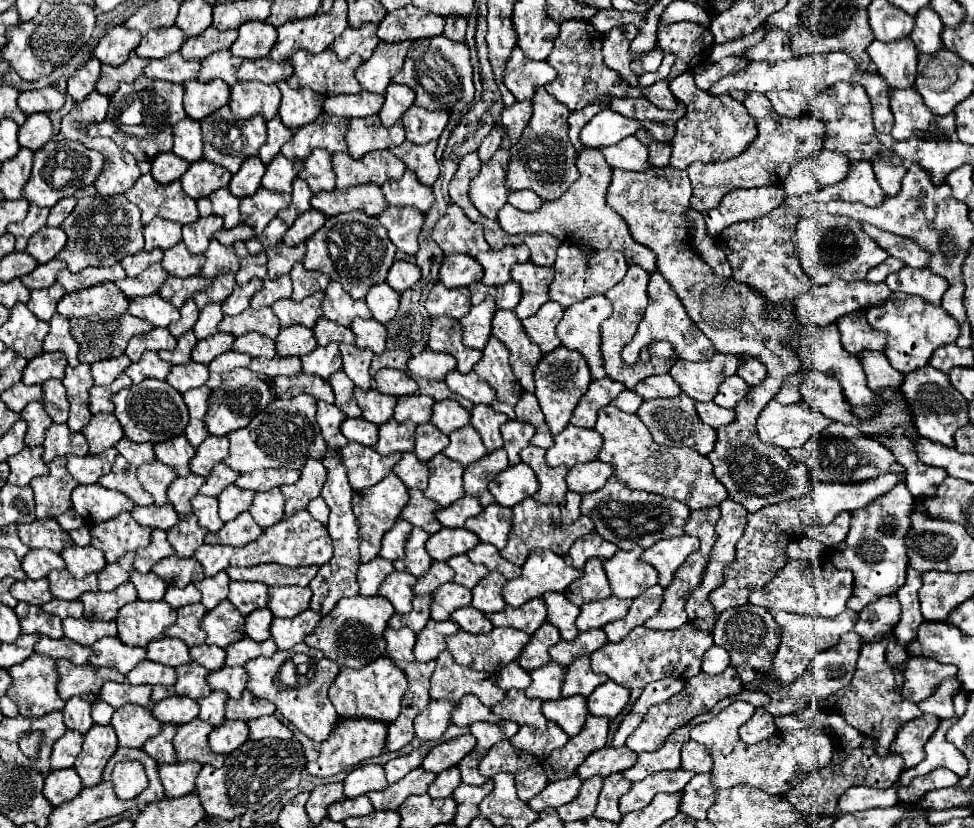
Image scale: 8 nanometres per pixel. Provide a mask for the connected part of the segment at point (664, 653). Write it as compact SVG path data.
M691 623L675 631L651 631L647 627L635 627L623 641L607 643L591 655L591 667L595 673L603 673L615 683L627 689L643 689L647 683L663 677L693 677L701 671L701 657L713 645L713 635L701 631Z

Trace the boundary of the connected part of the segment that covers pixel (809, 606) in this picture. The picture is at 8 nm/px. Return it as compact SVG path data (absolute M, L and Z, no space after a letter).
M787 561L787 565L779 569L777 575L763 589L751 593L749 603L773 611L835 617L847 609L847 601L851 595L853 595L853 573L849 569L837 569L829 561L823 563Z

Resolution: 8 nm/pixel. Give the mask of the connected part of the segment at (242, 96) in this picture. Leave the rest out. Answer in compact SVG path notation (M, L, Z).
M237 81L231 85L229 107L235 117L249 119L253 115L263 115L265 121L277 115L281 93L277 85L265 85L259 81Z

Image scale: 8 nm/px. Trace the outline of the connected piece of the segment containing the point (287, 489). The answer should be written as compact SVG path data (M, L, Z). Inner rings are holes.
M307 461L301 469L301 477L293 485L283 485L281 493L285 497L285 515L305 509L311 499L319 497L321 487L327 479L327 469L321 461Z

